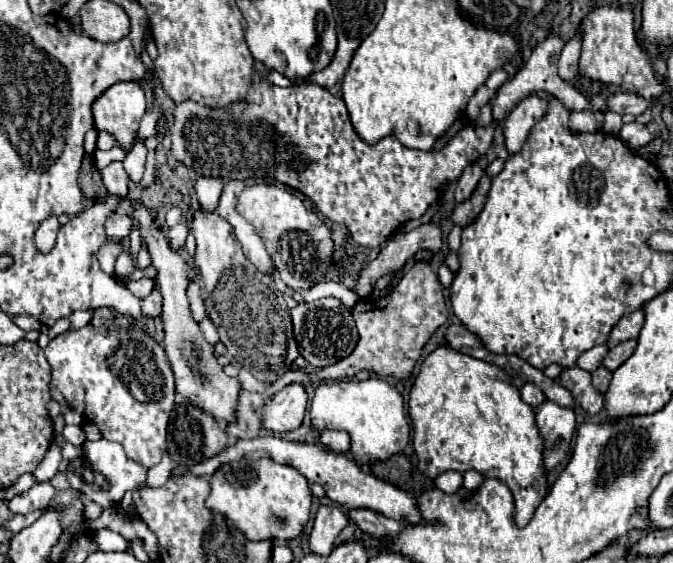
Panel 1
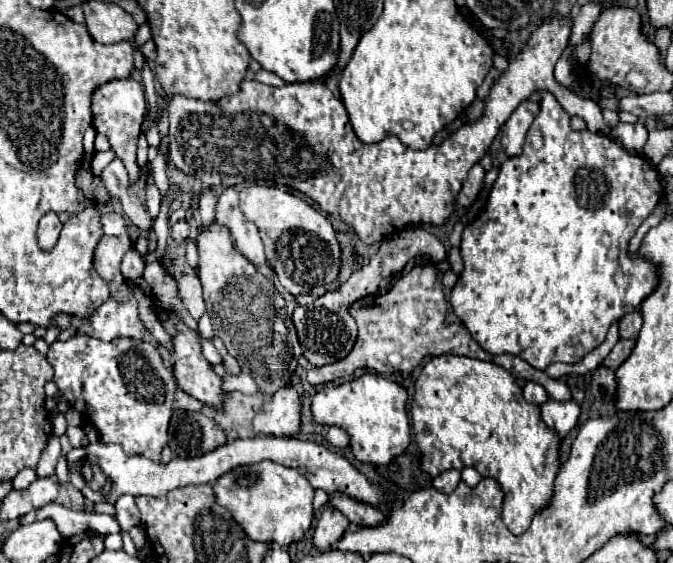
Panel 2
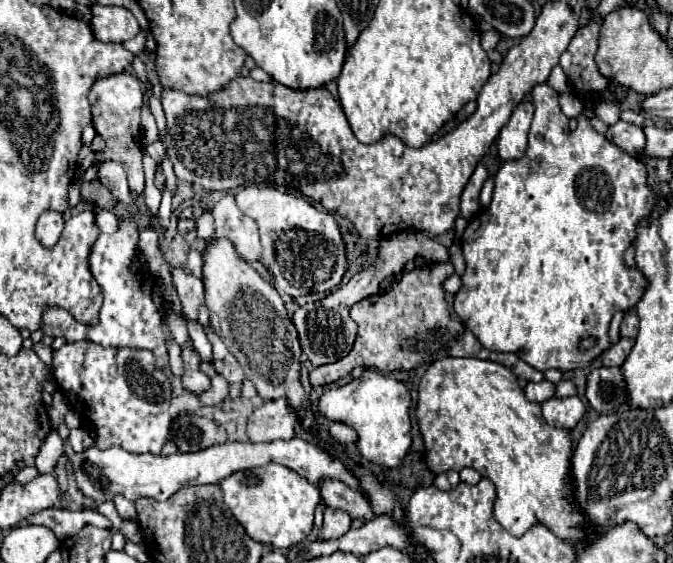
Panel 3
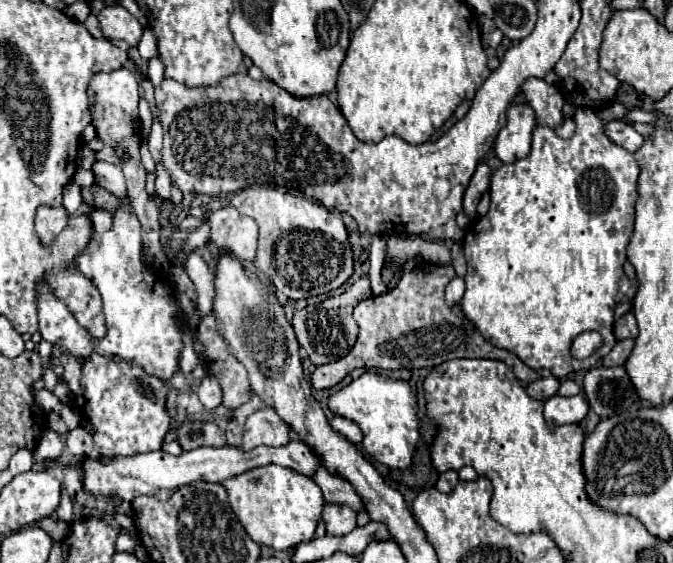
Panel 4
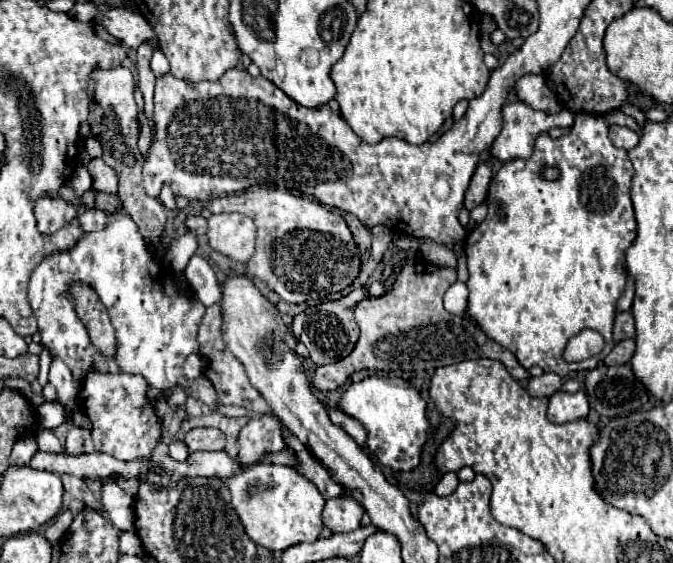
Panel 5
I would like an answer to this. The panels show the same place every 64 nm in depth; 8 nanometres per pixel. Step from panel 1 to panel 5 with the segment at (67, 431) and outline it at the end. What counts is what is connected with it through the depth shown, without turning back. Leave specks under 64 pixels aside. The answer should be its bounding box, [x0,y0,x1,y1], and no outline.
[66,426,94,454]

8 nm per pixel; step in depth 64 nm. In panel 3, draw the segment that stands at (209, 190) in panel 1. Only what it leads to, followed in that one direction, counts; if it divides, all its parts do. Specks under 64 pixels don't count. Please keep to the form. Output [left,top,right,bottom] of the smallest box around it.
[196,212,214,242]

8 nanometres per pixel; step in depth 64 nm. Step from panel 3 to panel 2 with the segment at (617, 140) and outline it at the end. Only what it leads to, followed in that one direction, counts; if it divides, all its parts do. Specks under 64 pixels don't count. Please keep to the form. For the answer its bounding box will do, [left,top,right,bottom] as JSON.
[610,122,648,152]

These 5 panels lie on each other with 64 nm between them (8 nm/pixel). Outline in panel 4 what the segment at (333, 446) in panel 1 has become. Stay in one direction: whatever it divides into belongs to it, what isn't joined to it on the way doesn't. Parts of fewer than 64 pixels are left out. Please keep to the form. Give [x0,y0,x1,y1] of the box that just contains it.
[330,416,362,444]

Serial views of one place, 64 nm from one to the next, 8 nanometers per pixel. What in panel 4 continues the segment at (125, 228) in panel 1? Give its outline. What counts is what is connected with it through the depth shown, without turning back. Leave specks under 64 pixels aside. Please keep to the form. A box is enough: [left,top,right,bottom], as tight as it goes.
[88,208,112,232]

